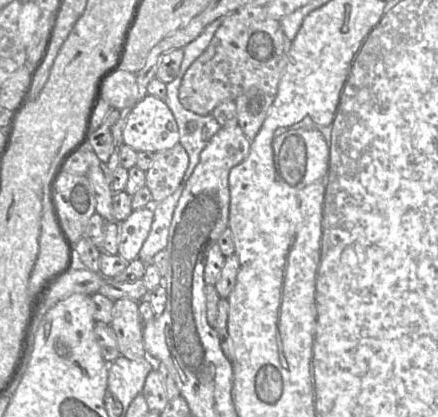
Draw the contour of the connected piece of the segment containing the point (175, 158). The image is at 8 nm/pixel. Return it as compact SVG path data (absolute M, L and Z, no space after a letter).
M180 143L154 153L151 165L145 171L145 186L154 202L160 202L181 189L188 165L189 156Z

